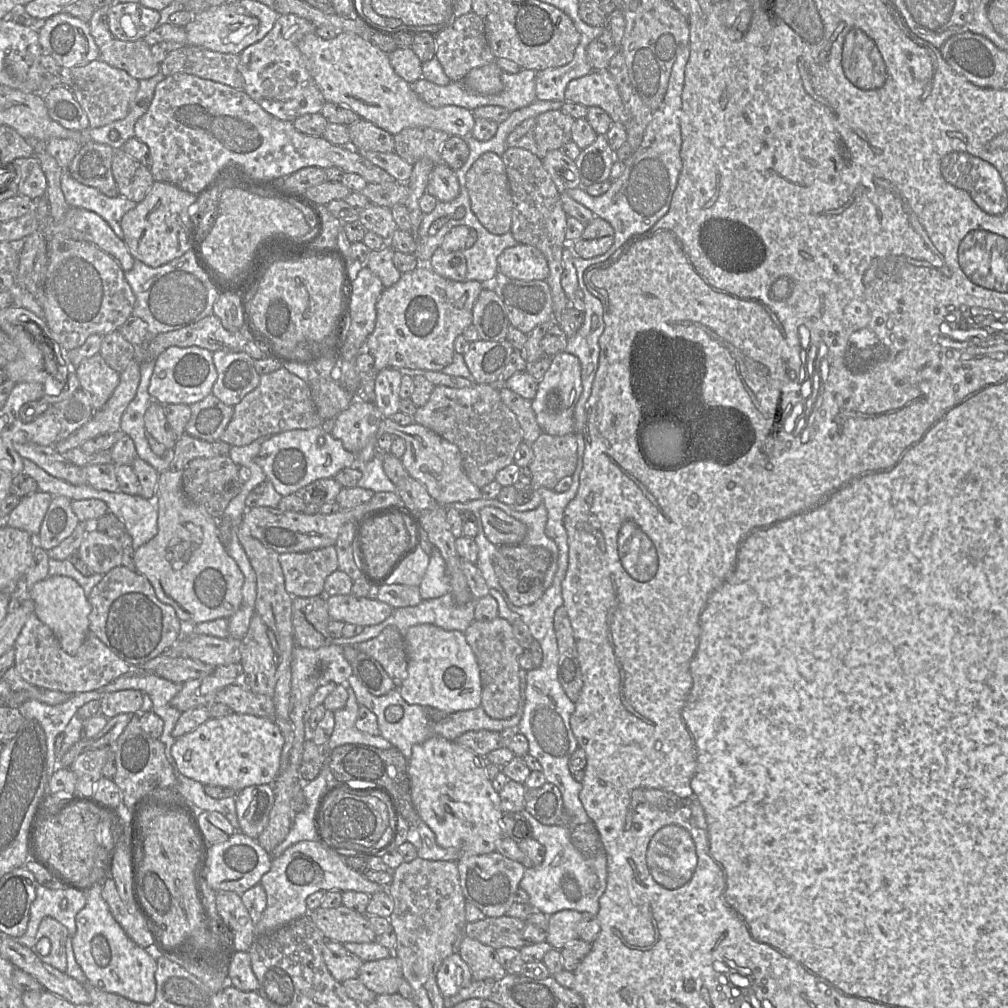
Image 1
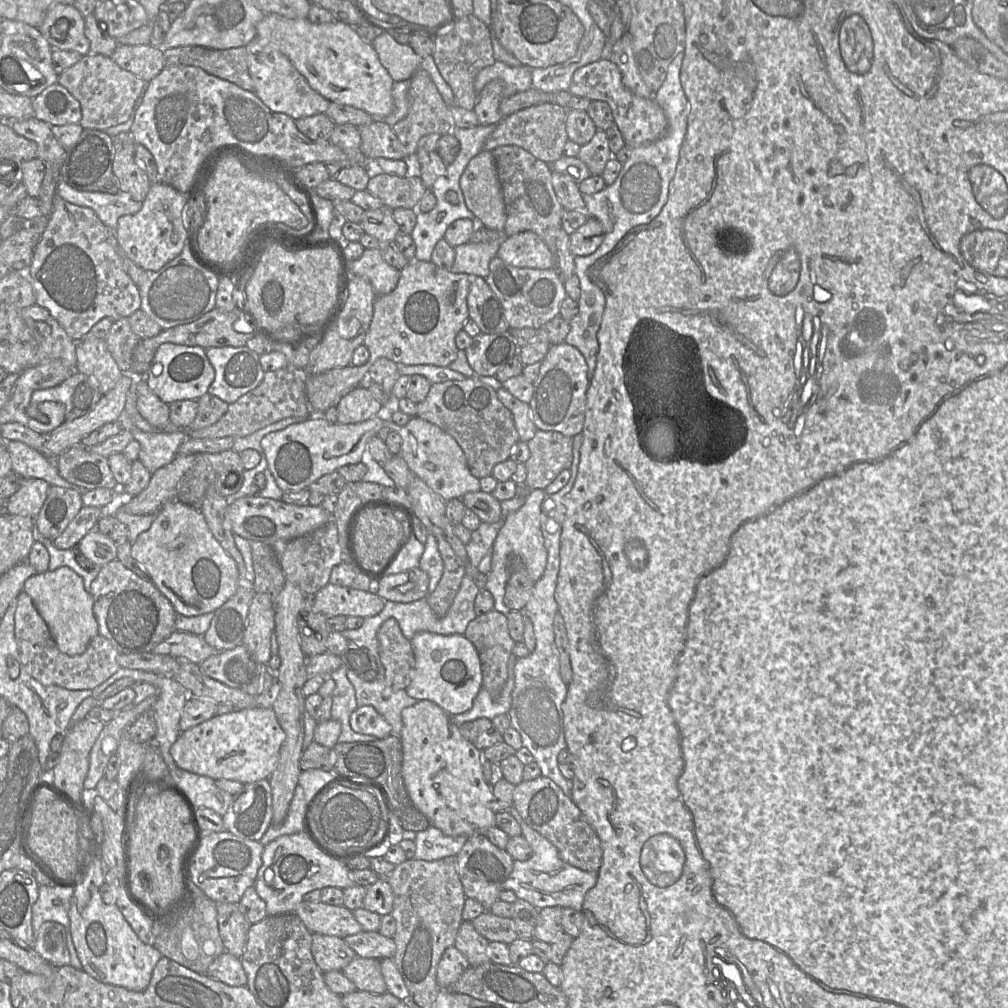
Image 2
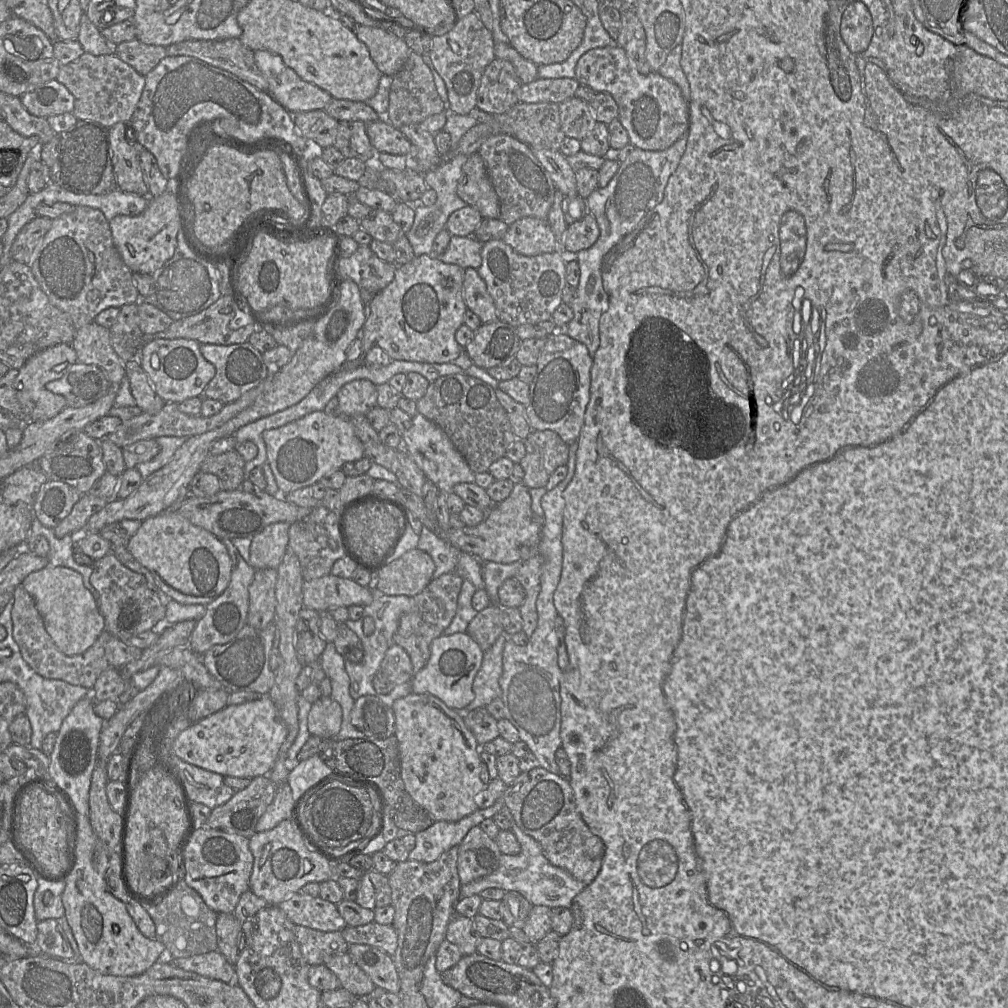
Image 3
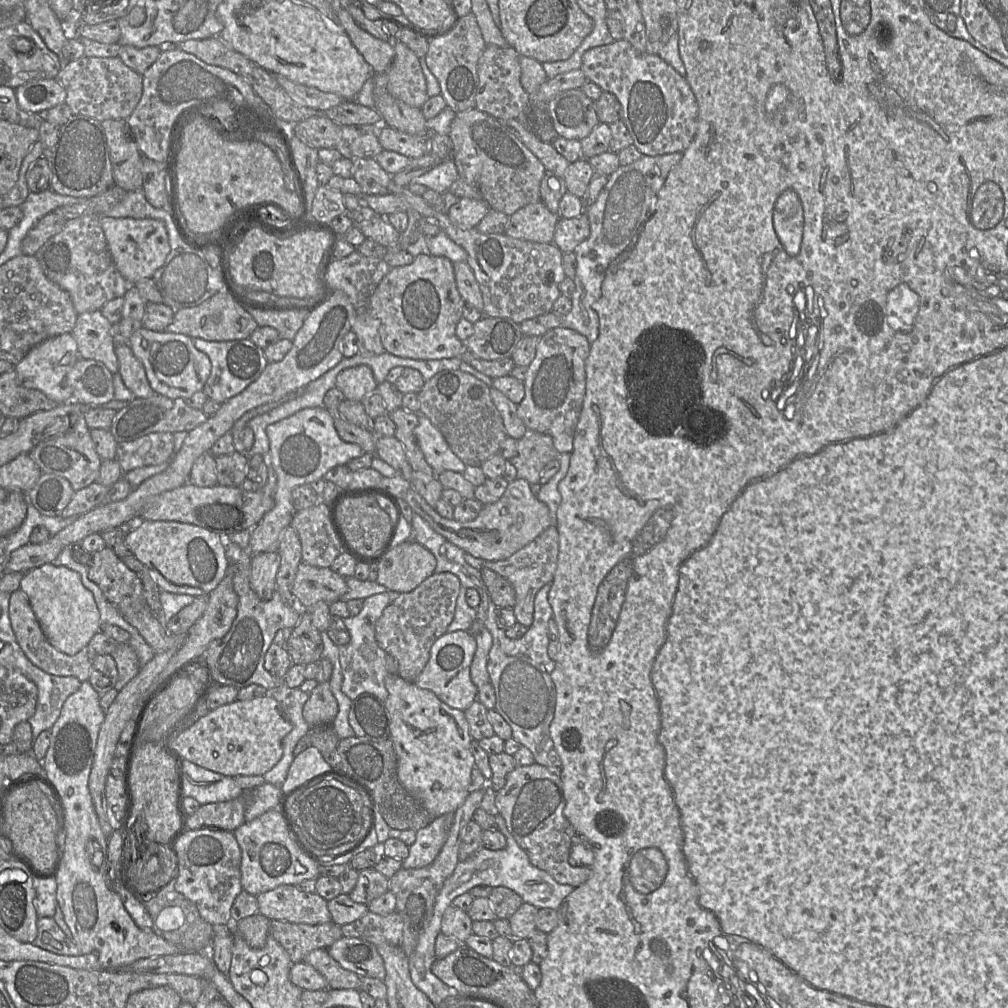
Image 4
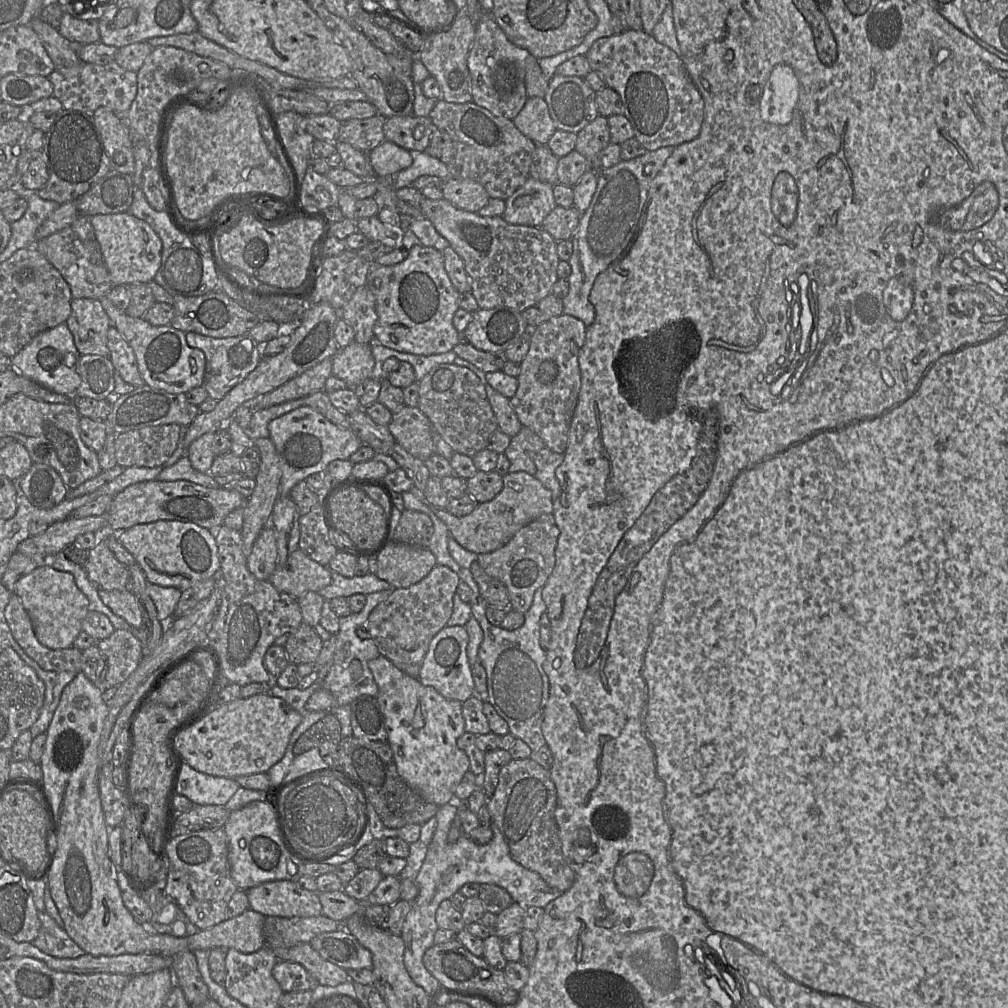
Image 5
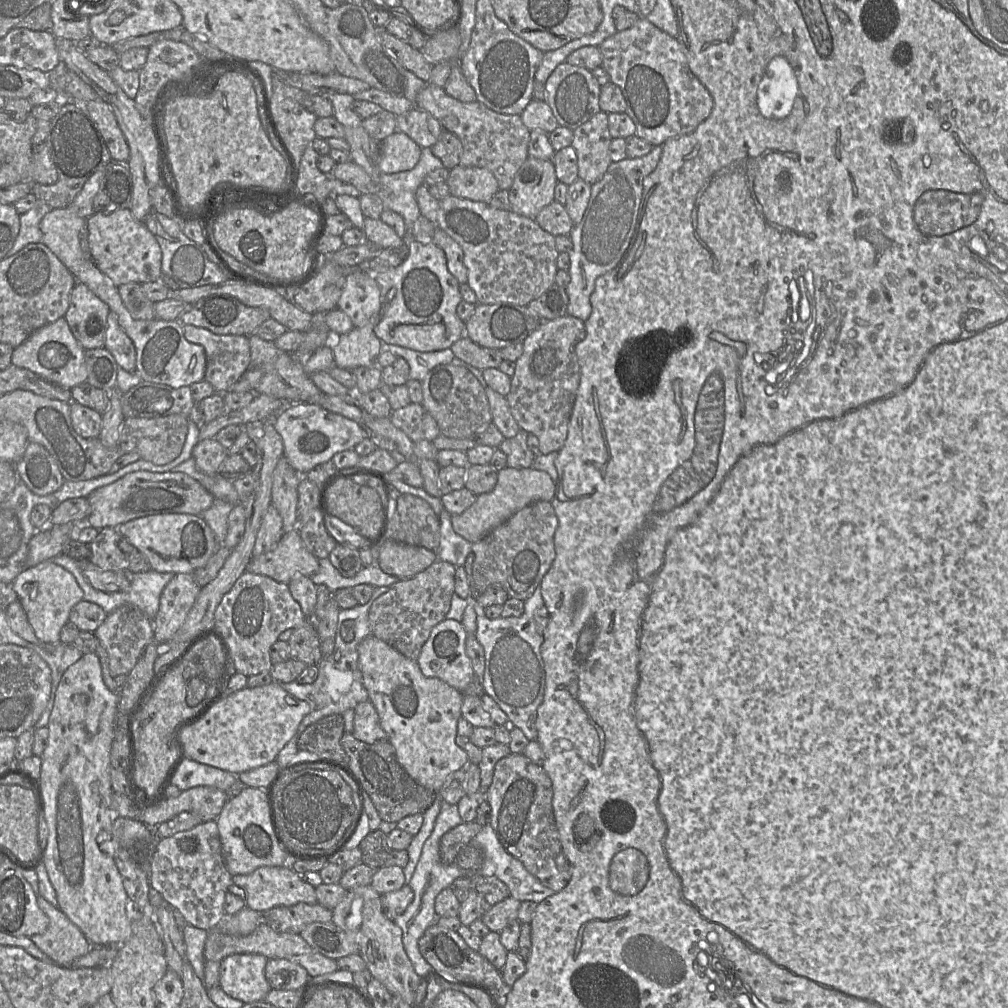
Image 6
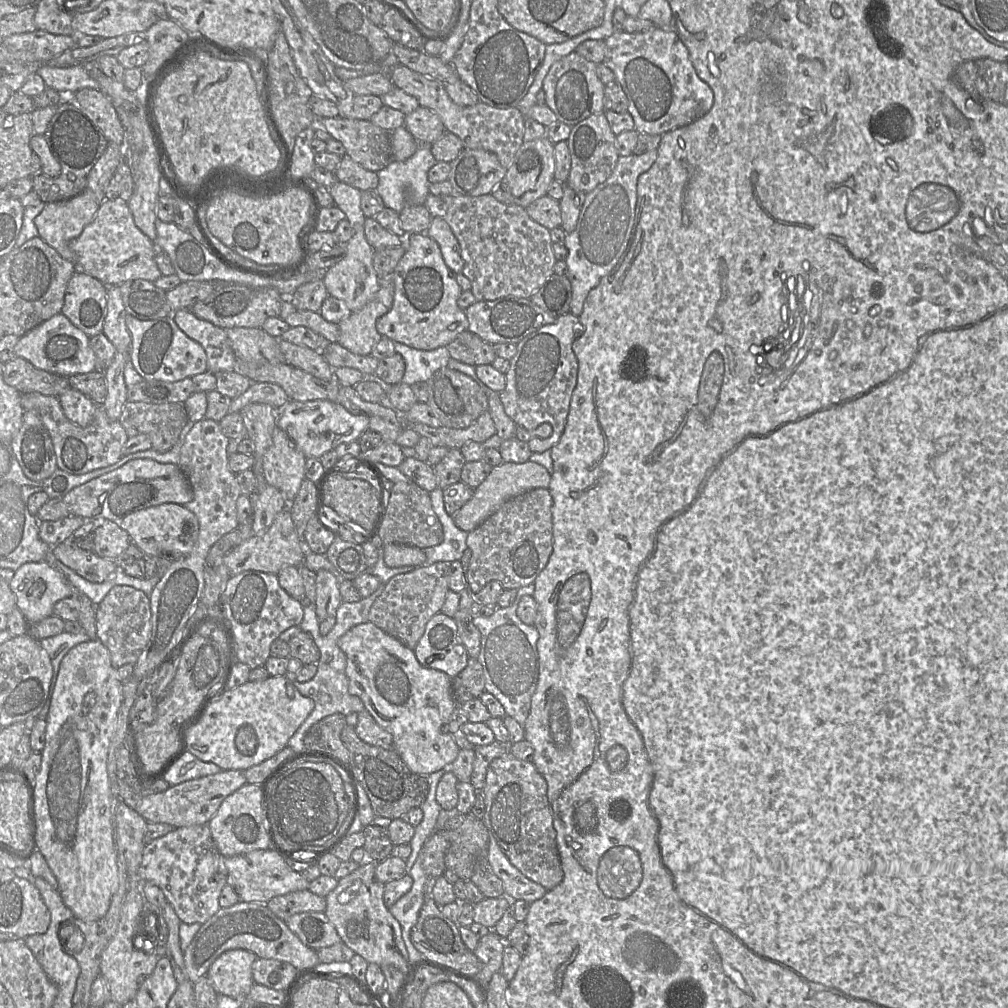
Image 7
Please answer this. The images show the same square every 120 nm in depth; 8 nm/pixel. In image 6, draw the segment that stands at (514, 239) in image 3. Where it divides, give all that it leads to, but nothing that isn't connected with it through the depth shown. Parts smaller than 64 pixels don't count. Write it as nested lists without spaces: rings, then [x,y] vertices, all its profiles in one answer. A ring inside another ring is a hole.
[[[528,156],[508,190],[511,211],[535,219],[545,206],[554,201],[557,182],[551,160]]]

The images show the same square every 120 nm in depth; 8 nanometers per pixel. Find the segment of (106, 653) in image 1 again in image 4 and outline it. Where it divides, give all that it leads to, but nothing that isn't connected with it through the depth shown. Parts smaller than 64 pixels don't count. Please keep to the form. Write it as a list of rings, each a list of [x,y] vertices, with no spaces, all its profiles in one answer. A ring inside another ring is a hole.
[[[21,589],[11,593],[9,618],[18,644],[35,666],[52,675],[73,676],[81,682],[89,680],[92,663],[97,653],[89,646],[85,646],[77,654],[70,656],[53,647],[42,631],[27,595]]]

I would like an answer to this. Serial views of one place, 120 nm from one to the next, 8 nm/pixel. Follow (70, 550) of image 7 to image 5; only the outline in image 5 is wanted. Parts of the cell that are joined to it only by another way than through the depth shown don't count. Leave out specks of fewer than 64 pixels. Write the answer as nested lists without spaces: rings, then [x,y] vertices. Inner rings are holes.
[[[99,589],[98,593],[103,603],[116,615],[123,618],[131,626],[137,629],[143,629],[142,607],[129,589]]]

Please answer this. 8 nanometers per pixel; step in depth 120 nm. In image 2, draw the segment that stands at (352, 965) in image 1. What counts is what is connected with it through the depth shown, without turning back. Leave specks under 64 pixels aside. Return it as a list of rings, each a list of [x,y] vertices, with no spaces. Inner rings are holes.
[[[312,933],[311,952],[323,972],[342,971],[357,956],[343,938],[318,933]]]

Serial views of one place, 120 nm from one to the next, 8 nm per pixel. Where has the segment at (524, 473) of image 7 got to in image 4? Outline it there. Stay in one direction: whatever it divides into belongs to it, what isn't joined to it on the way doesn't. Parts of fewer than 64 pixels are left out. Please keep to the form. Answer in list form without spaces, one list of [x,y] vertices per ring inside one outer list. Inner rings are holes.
[[[521,478],[510,482],[498,501],[483,505],[478,516],[468,522],[442,517],[413,488],[406,492],[404,500],[434,531],[466,553],[485,561],[509,558],[551,525],[548,506],[532,493],[530,483]]]

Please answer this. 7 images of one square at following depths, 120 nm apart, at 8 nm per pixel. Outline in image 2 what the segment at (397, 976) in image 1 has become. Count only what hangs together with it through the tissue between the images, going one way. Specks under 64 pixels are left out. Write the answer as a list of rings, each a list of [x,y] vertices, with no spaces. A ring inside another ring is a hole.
[[[356,956],[342,969],[343,974],[352,981],[357,990],[374,994],[387,992],[381,973],[380,959]]]

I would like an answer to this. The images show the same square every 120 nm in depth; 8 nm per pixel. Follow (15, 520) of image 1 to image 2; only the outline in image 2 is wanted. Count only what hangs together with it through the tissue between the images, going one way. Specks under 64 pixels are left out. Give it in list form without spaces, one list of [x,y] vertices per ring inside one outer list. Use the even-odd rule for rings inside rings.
[[[23,479],[18,491],[8,498],[8,514],[34,519],[45,502],[49,487],[42,479]]]

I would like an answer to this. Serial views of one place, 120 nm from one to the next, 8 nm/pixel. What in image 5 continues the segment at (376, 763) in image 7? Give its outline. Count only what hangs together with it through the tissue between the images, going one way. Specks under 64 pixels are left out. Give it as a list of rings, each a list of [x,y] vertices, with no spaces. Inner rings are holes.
[[[348,736],[339,742],[339,765],[364,787],[370,802],[387,828],[399,829],[408,824],[423,825],[436,817],[439,806],[424,799],[399,775],[388,741],[369,741]]]

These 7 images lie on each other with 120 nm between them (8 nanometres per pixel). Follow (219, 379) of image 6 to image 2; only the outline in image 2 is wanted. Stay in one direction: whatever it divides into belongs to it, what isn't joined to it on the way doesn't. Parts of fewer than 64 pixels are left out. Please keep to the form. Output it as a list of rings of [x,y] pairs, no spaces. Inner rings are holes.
[[[247,346],[211,347],[205,353],[215,370],[208,393],[228,404],[256,388],[264,377],[260,356]]]

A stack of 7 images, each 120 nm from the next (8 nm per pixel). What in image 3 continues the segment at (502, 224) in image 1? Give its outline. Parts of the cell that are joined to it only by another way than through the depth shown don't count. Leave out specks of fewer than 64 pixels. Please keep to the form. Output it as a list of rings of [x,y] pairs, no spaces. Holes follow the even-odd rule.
[[[478,153],[470,155],[463,165],[456,192],[467,205],[476,208],[484,219],[499,219],[499,199]]]

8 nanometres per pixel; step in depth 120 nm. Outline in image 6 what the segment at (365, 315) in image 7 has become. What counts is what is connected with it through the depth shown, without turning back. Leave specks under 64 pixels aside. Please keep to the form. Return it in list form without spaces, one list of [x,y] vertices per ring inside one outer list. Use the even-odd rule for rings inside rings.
[[[381,312],[362,327],[354,327],[346,334],[332,336],[330,347],[335,366],[352,370],[359,366],[377,365],[382,341],[375,335],[374,327],[380,320]]]

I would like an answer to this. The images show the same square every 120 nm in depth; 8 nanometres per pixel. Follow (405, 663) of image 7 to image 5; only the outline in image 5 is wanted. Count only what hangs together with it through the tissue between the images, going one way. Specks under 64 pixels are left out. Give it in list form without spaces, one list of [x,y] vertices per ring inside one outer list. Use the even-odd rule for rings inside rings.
[[[382,655],[370,660],[368,666],[378,686],[377,700],[384,715],[387,741],[399,775],[424,799],[439,807],[455,802],[456,787],[470,770],[468,756],[457,746],[458,738],[465,732],[462,702],[445,698],[435,688],[422,684],[417,677],[400,671]]]

